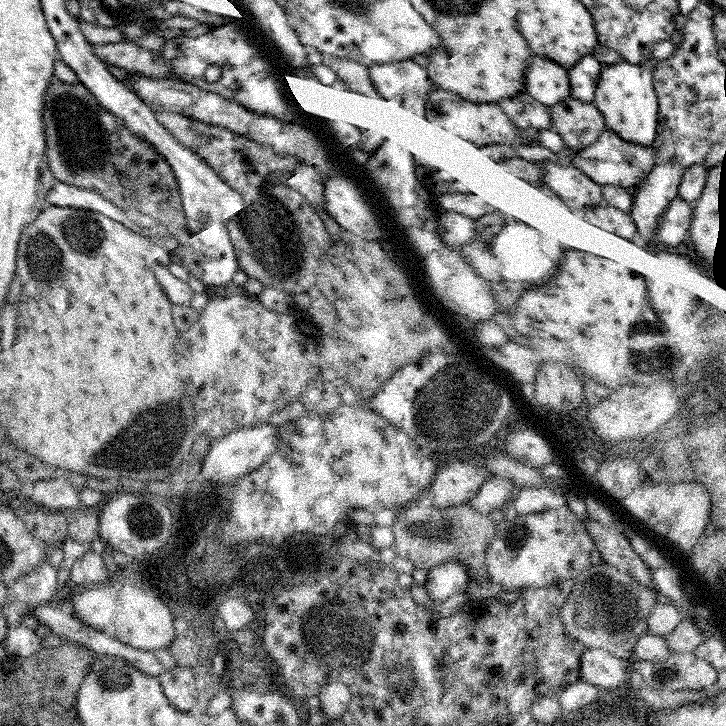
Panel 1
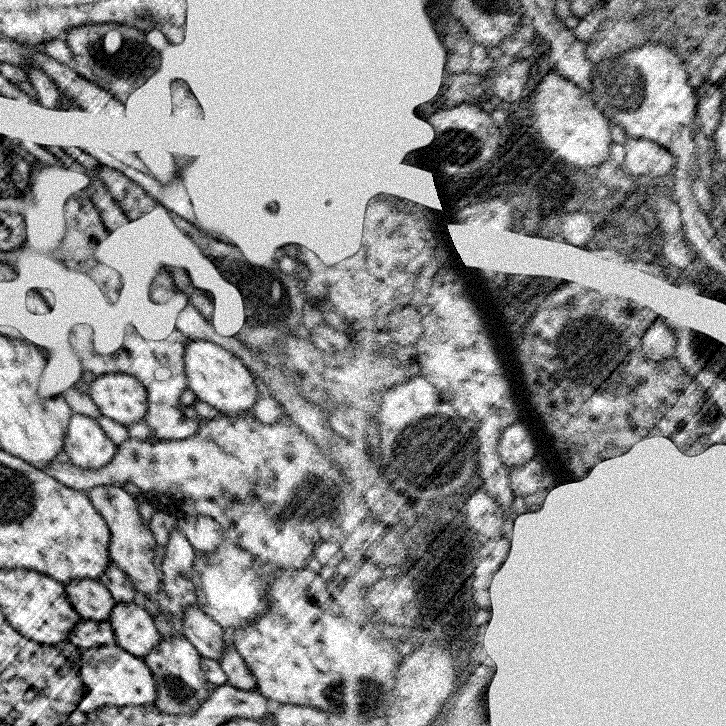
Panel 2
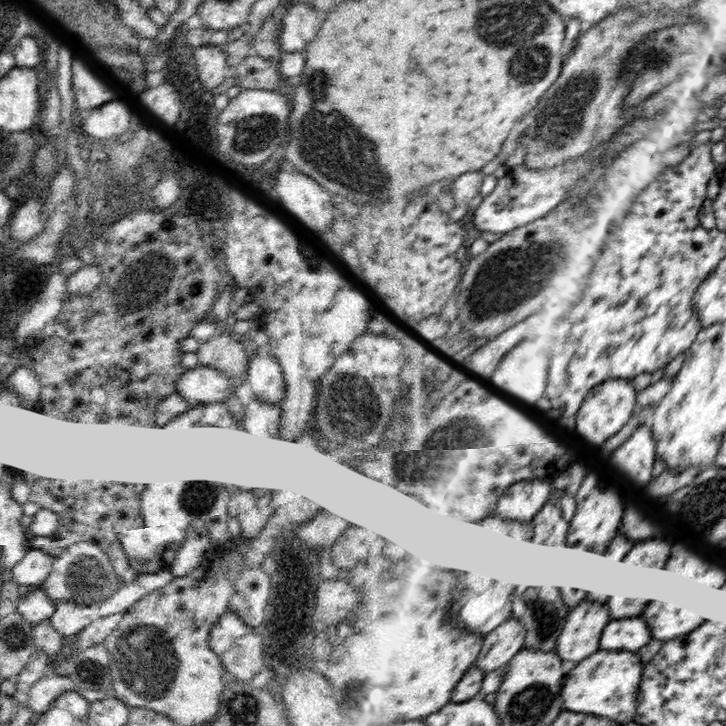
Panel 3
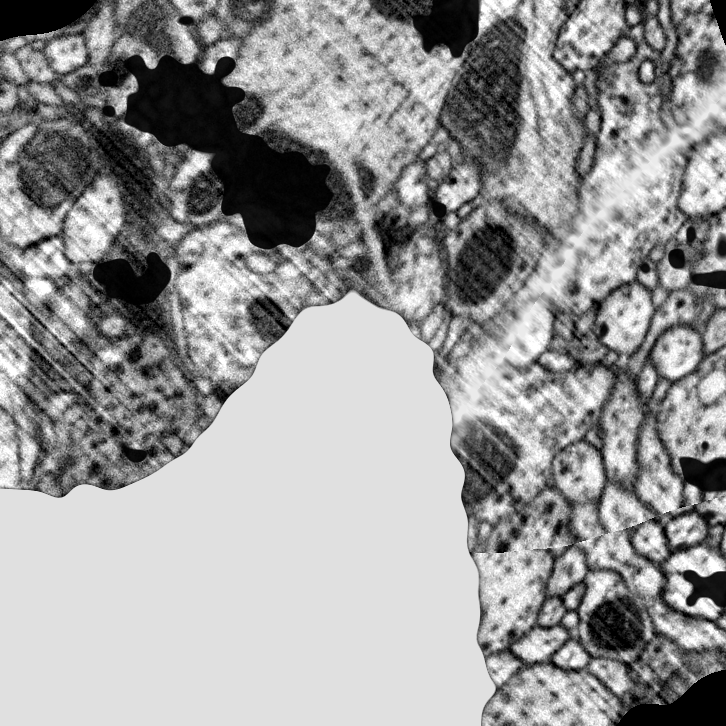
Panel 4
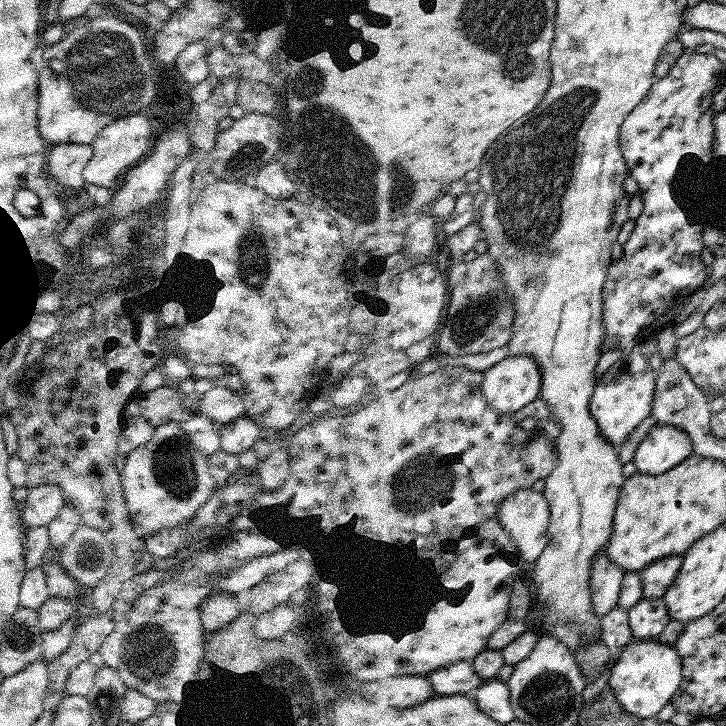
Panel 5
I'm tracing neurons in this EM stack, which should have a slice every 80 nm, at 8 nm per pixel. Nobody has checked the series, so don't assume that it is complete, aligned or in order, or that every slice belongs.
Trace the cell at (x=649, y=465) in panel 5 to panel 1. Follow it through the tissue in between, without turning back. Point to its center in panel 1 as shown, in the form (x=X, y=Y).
(x=402, y=82)

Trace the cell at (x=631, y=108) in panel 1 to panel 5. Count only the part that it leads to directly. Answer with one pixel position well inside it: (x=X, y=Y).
(x=646, y=675)

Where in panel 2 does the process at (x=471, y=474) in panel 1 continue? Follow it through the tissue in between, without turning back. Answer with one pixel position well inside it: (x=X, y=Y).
(x=522, y=443)

